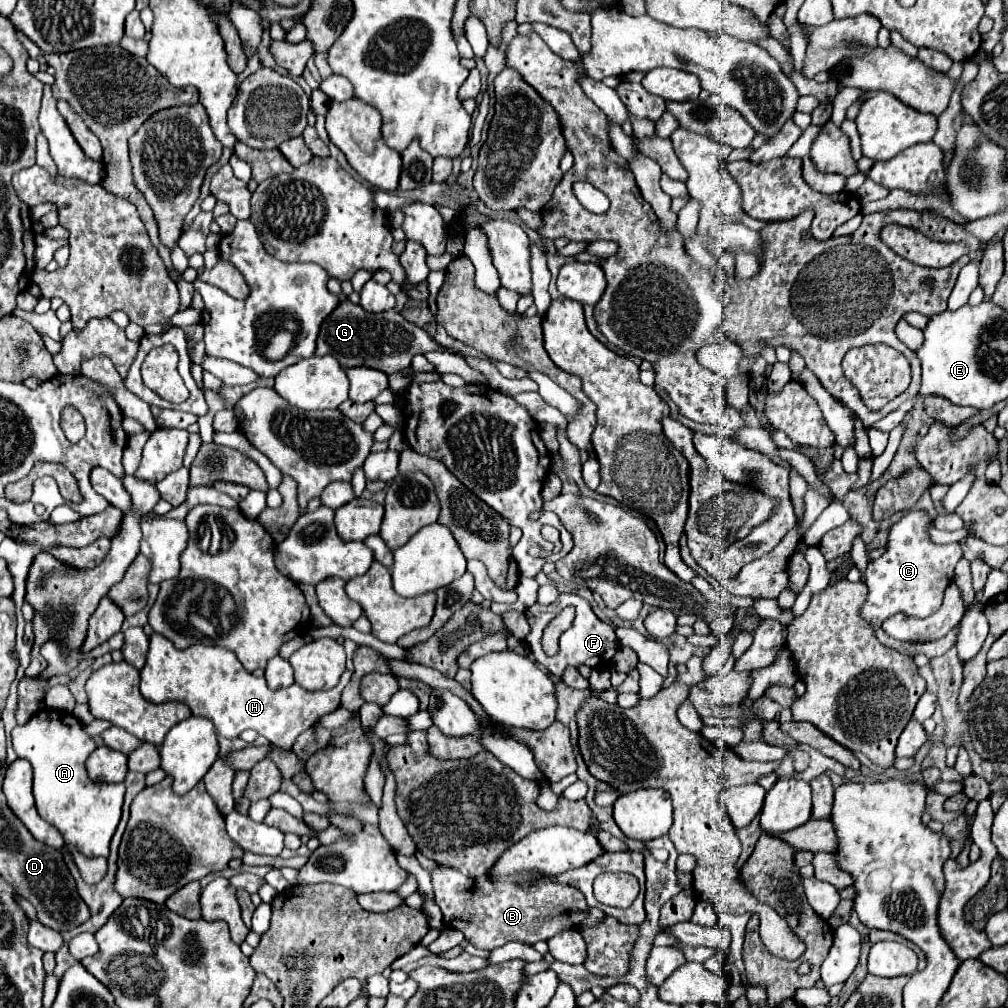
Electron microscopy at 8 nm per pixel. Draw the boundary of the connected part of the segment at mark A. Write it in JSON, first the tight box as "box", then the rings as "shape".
{"box":[13,708,125,856],"shape":[[[43,708],[37,712],[27,724],[15,726],[13,732],[13,750],[19,758],[25,758],[33,766],[33,794],[37,802],[39,814],[53,824],[65,838],[65,844],[77,846],[85,856],[105,856],[109,852],[109,842],[115,832],[121,818],[121,806],[123,806],[123,796],[125,796],[125,784],[103,784],[103,782],[93,782],[87,776],[85,770],[85,760],[87,756],[97,748],[93,738],[83,730],[83,724],[69,712],[59,712],[59,710],[49,710]]]}

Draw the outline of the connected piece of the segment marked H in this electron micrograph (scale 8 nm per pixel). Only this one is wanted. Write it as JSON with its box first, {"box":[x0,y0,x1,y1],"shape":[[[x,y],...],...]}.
{"box":[141,632,351,750],"shape":[[[153,632],[149,640],[147,662],[141,668],[141,694],[145,700],[153,704],[181,700],[195,716],[213,720],[219,736],[237,738],[243,730],[253,728],[283,750],[291,750],[297,736],[311,728],[317,718],[339,708],[341,692],[351,680],[351,672],[343,672],[339,684],[331,690],[309,692],[299,684],[291,684],[283,690],[271,690],[265,678],[249,674],[231,650],[205,644],[193,644],[185,650],[177,650],[171,640],[157,632]]]}

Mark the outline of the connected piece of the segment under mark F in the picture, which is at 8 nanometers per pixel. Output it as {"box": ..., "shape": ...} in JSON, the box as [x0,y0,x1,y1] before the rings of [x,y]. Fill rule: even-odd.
{"box":[525,594,619,678],"shape":[[[561,594],[561,596],[559,596],[553,604],[549,604],[549,606],[535,604],[535,606],[531,606],[531,608],[525,612],[525,616],[527,616],[529,626],[531,626],[531,632],[529,632],[529,636],[525,638],[525,642],[529,644],[529,648],[531,648],[531,652],[533,652],[533,656],[535,656],[535,660],[537,660],[541,666],[545,666],[545,668],[547,668],[553,676],[557,676],[557,678],[563,676],[563,672],[565,672],[567,666],[573,666],[573,668],[579,668],[579,666],[589,666],[589,668],[605,666],[605,664],[609,664],[609,662],[613,660],[613,656],[615,656],[617,648],[619,648],[619,640],[617,640],[617,636],[615,636],[613,626],[607,624],[607,622],[601,622],[601,620],[593,614],[591,604],[589,604],[585,598],[577,596],[577,594]],[[567,606],[577,608],[577,612],[575,612],[575,622],[573,622],[573,626],[569,628],[569,634],[561,634],[559,652],[549,658],[549,656],[543,652],[543,648],[541,648],[543,630],[545,630],[545,626],[547,626],[563,608],[567,608]]]}

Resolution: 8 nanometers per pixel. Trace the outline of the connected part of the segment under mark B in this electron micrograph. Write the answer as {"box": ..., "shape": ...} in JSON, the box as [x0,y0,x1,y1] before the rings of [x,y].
{"box":[429,866,605,950],"shape":[[[435,866],[429,874],[435,902],[443,912],[445,926],[461,930],[465,940],[481,950],[493,950],[511,940],[535,944],[565,930],[591,928],[605,918],[599,908],[587,906],[577,888],[571,888],[569,884],[557,884],[543,872],[493,876],[491,870],[487,870],[483,878],[467,878],[457,868]]]}

